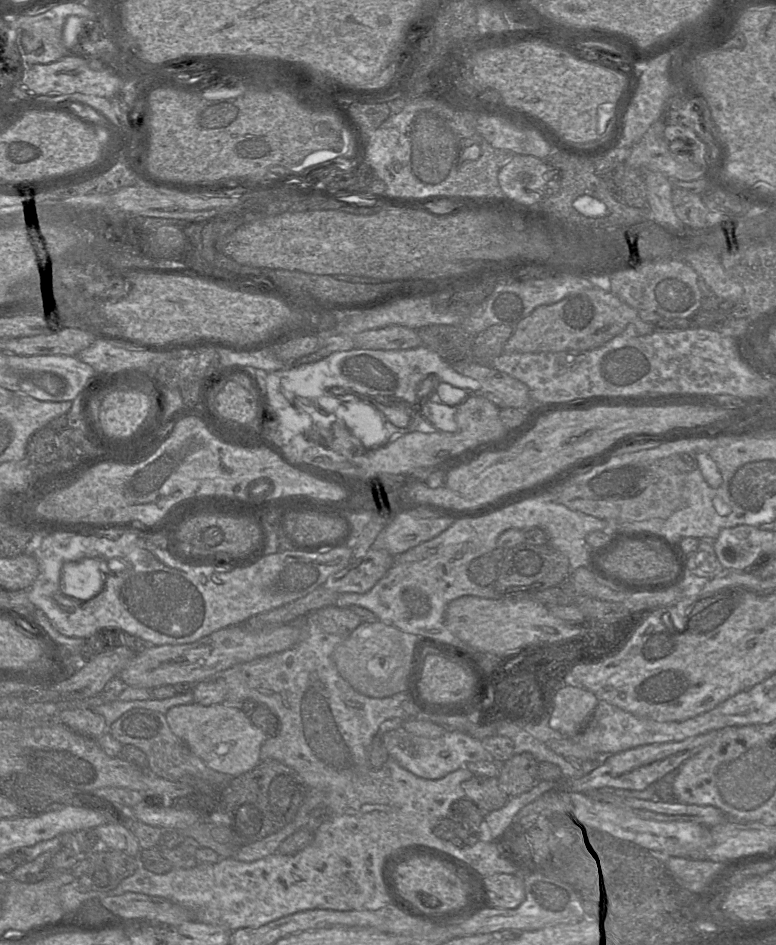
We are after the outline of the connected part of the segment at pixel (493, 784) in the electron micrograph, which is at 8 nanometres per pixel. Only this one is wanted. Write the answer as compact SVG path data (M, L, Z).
M472 777L462 783L462 788L465 797L484 812L502 808L510 798L501 790L497 778Z

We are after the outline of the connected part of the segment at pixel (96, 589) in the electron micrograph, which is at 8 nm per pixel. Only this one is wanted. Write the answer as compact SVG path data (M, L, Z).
M84 557L64 564L60 590L74 599L86 601L101 591L102 580L100 561L97 558Z

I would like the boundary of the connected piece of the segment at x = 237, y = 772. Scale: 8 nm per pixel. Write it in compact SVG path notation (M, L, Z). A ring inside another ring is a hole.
M242 703L179 705L170 708L165 717L172 733L206 766L220 773L237 777L253 770L262 761L261 747L269 736L242 710Z

